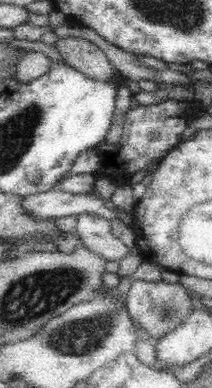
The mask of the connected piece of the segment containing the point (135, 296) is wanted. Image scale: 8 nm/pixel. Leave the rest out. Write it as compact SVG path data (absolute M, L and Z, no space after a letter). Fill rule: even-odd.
M133 279L126 293L125 304L127 311L146 329L146 331L158 340L178 325L179 319L186 317L186 313L192 309L191 298L182 286L166 282L152 282L142 279Z

